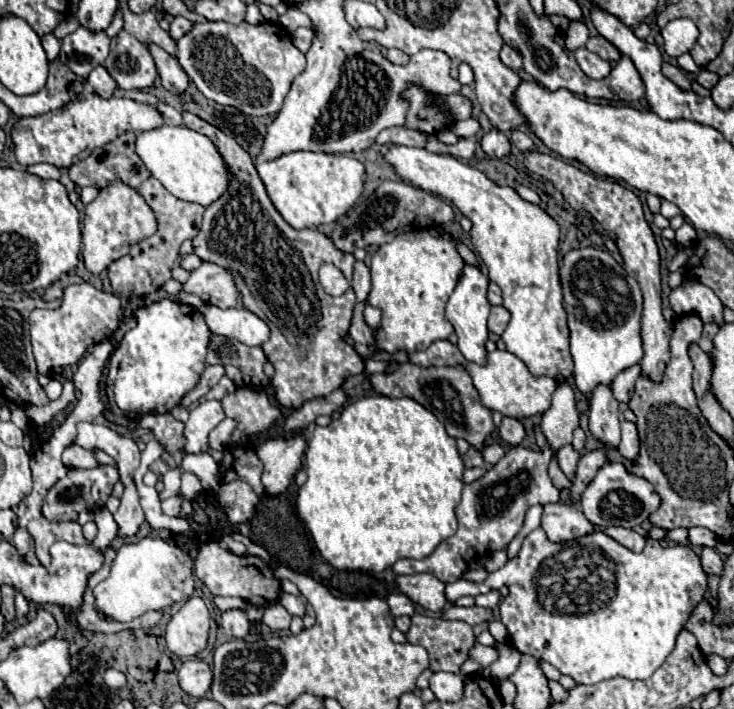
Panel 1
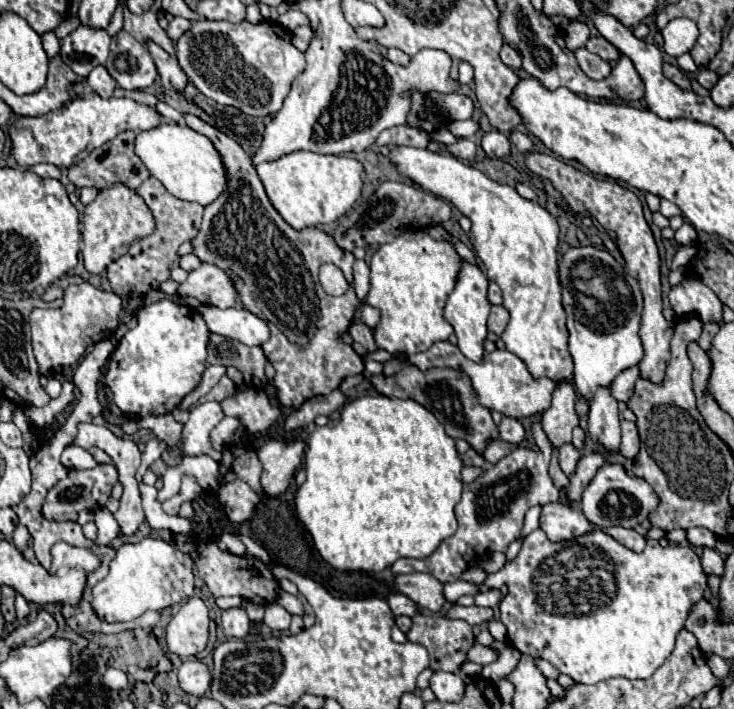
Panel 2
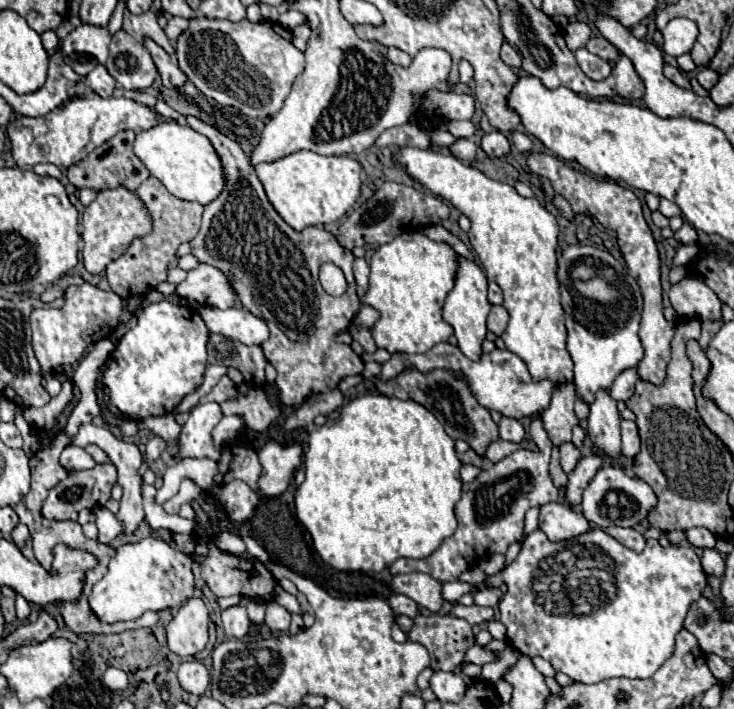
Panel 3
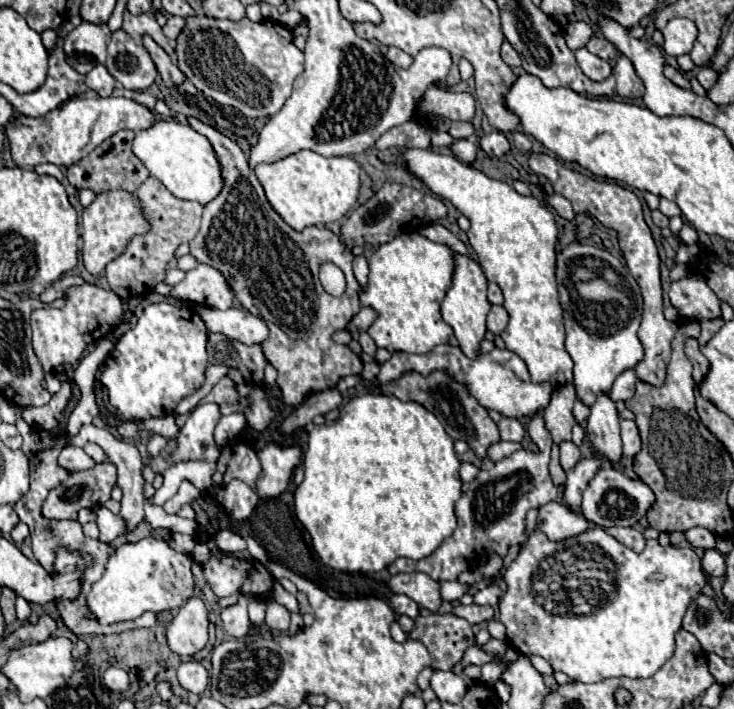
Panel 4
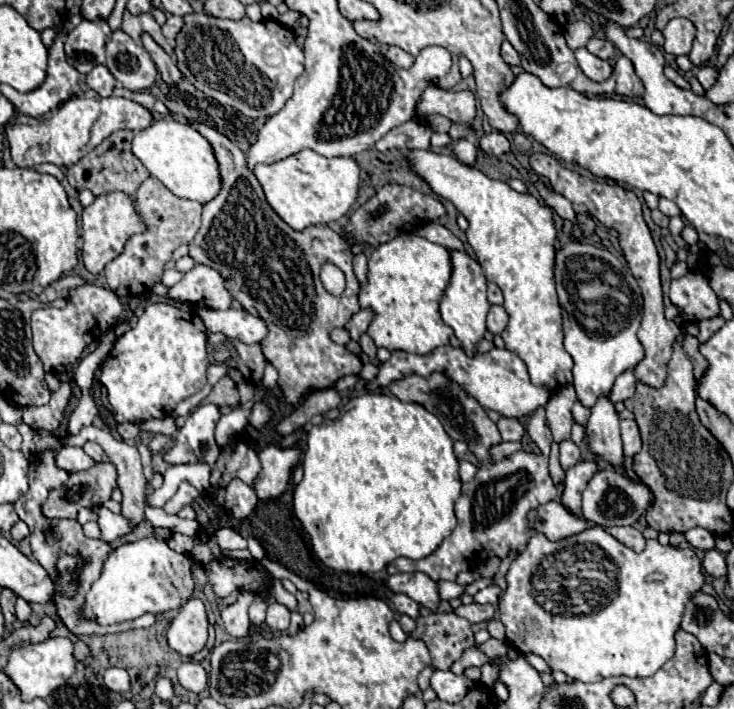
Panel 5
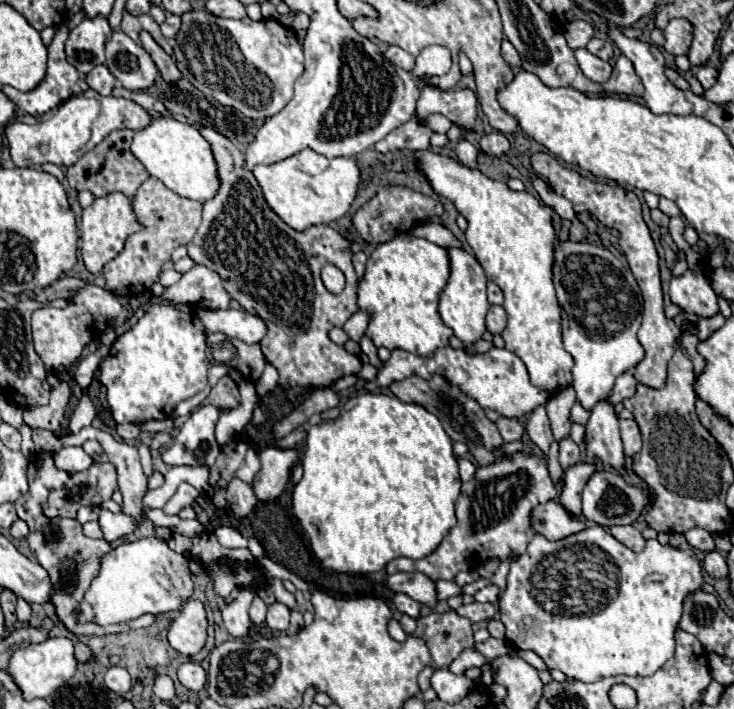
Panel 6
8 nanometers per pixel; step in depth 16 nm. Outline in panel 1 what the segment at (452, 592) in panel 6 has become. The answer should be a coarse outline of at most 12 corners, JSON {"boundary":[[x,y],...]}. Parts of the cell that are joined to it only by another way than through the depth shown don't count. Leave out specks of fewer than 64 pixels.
{"boundary":[[542,528],[482,584],[578,684],[650,678],[708,588],[690,546]]}

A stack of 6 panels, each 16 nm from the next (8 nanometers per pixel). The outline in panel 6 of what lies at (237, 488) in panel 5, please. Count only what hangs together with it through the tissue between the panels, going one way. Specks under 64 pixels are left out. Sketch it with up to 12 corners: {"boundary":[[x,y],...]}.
{"boundary":[[232,478],[226,498],[234,516],[248,516],[256,504],[252,486]]}

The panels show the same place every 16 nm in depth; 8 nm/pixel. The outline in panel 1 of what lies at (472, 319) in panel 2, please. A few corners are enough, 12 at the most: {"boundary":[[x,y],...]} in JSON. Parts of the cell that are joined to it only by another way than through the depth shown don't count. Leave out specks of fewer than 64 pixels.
{"boundary":[[464,262],[446,302],[466,360],[484,364],[488,278]]}

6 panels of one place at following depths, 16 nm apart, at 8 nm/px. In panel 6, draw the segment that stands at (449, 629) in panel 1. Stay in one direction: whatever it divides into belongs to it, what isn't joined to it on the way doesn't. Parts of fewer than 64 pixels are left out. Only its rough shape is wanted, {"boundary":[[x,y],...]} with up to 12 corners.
{"boundary":[[454,610],[420,616],[436,668],[474,646],[472,622]]}

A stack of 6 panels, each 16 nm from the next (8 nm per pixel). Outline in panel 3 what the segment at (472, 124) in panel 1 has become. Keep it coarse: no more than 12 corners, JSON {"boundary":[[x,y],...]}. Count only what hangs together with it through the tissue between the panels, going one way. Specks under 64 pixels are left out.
{"boundary":[[452,122],[454,138],[470,138],[476,132],[472,122]]}

